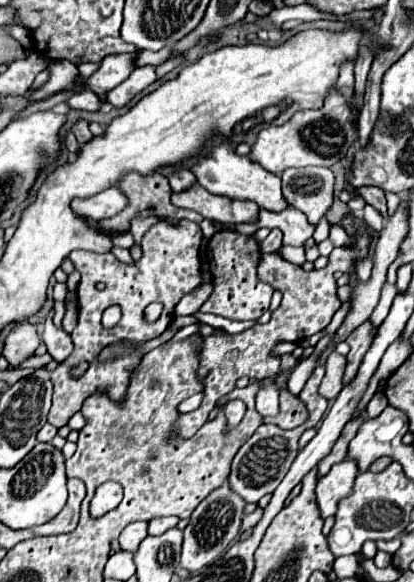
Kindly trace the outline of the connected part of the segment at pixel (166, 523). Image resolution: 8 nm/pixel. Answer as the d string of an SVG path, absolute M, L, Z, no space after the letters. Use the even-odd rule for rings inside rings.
M170 516L170 518L156 518L156 520L150 520L148 532L150 532L150 534L162 534L162 532L174 528L178 522L180 522L180 518L174 518L174 516Z

